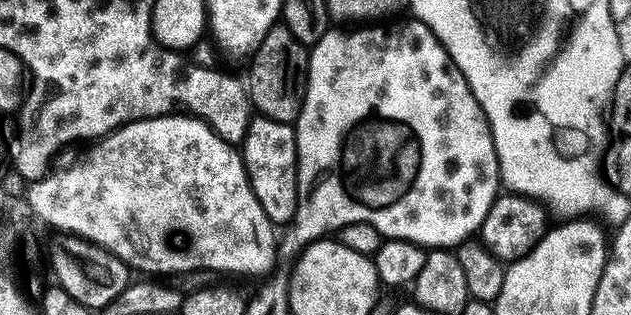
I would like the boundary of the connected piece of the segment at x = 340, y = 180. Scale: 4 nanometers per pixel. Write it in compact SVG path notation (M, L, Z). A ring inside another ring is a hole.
M408 16L405 22L393 21L393 26L384 24L368 24L363 28L332 28L329 29L327 34L322 36L322 40L318 40L315 46L311 47L308 56L308 87L306 88L306 96L304 97L304 103L300 109L300 115L296 117L294 123L296 127L296 171L298 172L298 204L296 205L296 211L292 217L292 221L287 223L285 232L283 231L282 237L278 242L278 254L281 259L289 258L289 260L295 260L299 258L300 254L306 249L312 242L319 242L327 239L329 236L335 235L339 231L341 226L349 226L350 224L358 224L359 222L365 222L370 224L374 228L378 228L378 232L385 239L401 238L407 242L414 242L418 246L425 248L456 248L460 243L469 241L479 231L480 226L486 220L486 212L490 212L490 208L496 202L498 195L502 190L502 183L500 181L500 161L496 155L496 149L494 148L494 136L492 135L492 129L488 123L488 117L486 112L482 112L482 108L478 104L478 100L474 96L474 92L470 88L470 84L466 80L466 76L461 70L454 64L454 60L446 52L444 45L438 40L438 36L434 36L434 32L430 32L430 28L426 23L421 22L419 18L415 16Z

